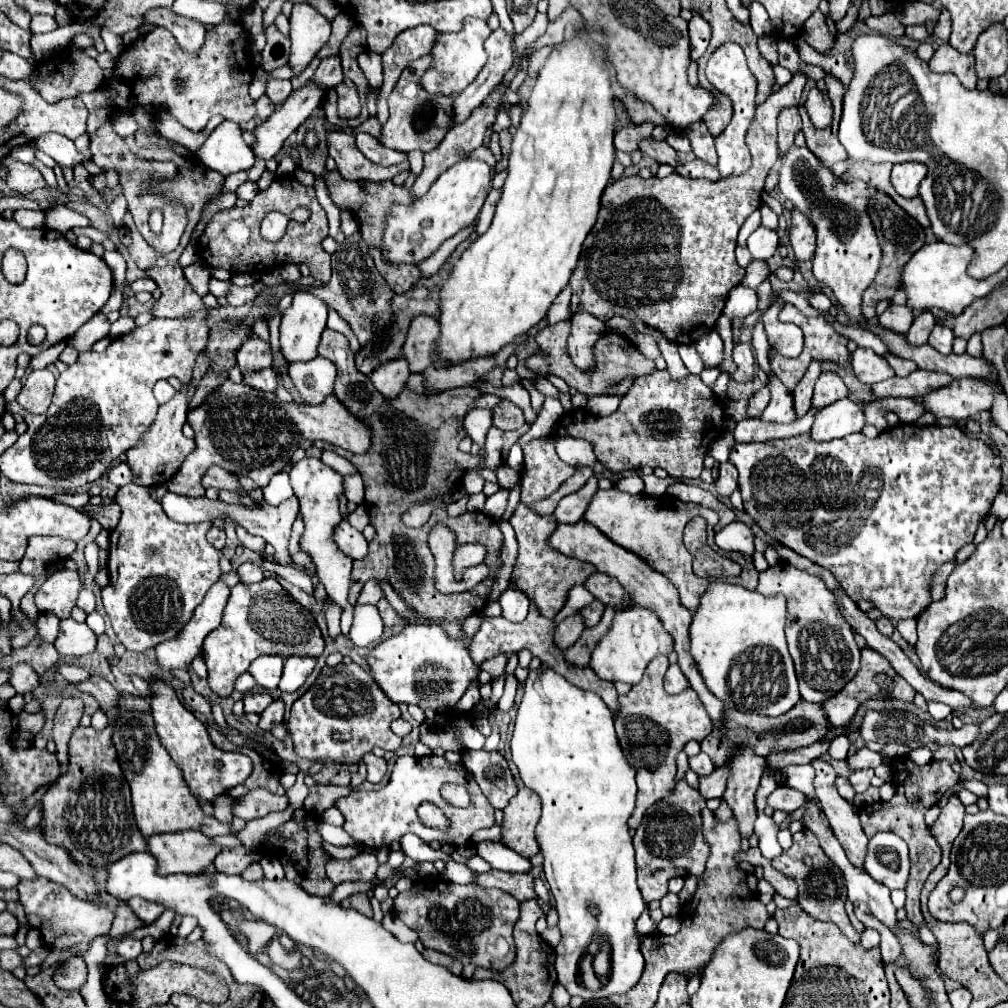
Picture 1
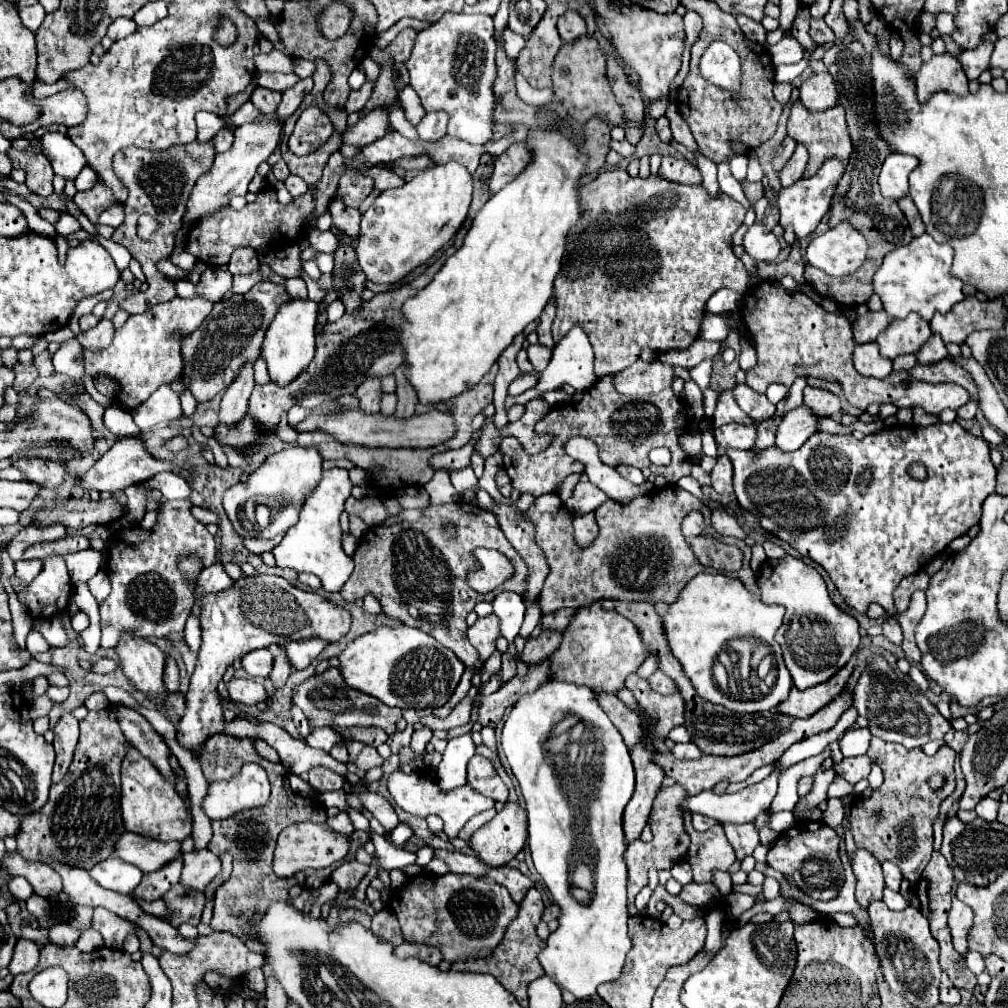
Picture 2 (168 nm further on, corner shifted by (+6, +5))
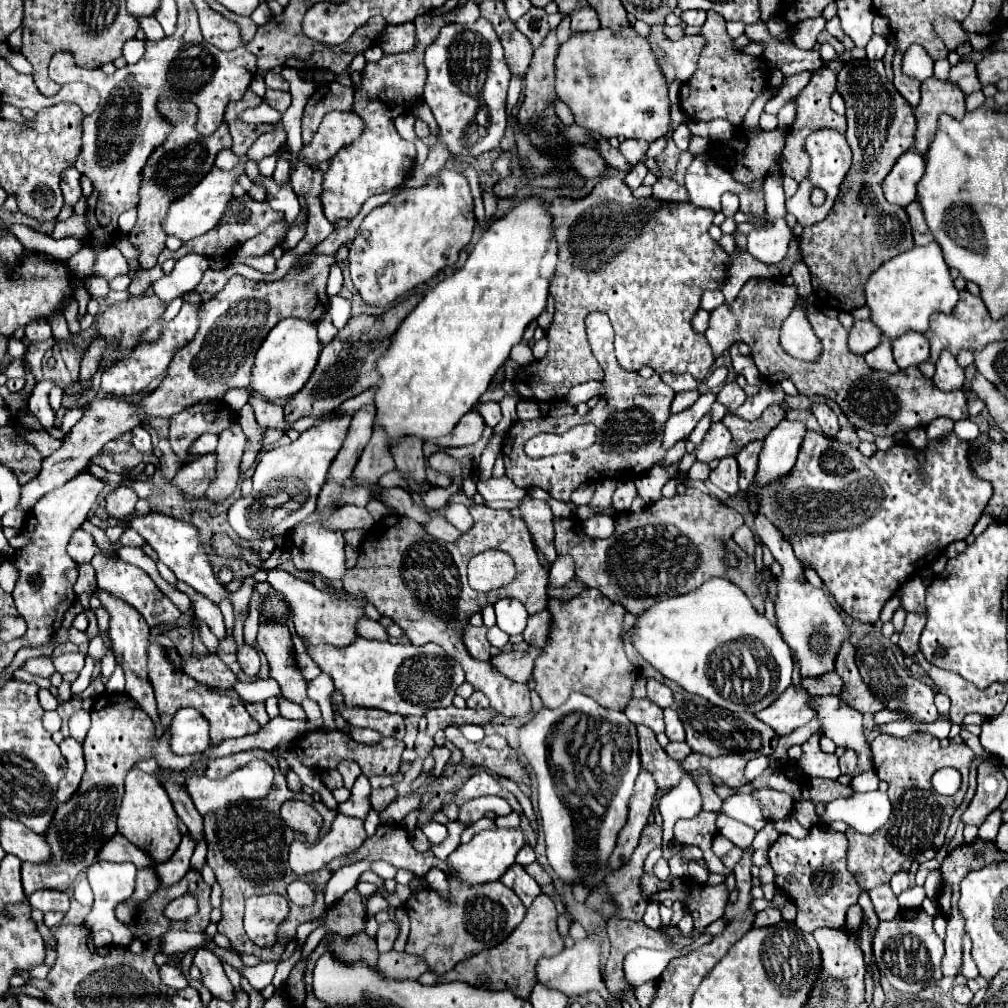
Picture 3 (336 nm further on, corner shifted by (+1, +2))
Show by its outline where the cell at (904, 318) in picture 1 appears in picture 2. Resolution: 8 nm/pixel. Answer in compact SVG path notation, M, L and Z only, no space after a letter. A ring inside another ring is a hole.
M885 311L867 313L867 315L859 317L857 323L853 325L853 339L855 339L857 343L875 341L877 335L887 329L889 323L891 323L891 317L889 317Z

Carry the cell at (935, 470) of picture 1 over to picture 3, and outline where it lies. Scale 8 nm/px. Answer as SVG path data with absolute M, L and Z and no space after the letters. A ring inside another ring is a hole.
M806 430L798 460L790 474L784 476L782 482L756 490L760 492L760 514L768 516L782 530L802 568L810 566L820 576L846 614L860 622L874 624L880 618L886 600L890 600L912 576L930 568L950 542L964 540L982 516L982 510L992 496L992 486L974 476L966 458L968 442L958 440L954 434L946 436L942 442L928 444L928 468L920 470L922 464L916 460L916 450L908 444L894 444L888 452L876 452L866 458L860 450L842 440Z

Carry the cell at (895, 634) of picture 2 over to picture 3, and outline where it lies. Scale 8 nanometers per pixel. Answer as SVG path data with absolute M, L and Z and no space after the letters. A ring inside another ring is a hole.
M908 612L906 616L906 624L904 624L904 630L900 632L900 650L908 656L914 656L918 652L918 638L920 638L920 632L926 624L926 618L922 614L914 614L914 612Z

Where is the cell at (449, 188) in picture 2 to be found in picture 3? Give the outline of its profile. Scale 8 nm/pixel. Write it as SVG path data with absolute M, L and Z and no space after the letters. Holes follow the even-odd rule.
M446 168L440 170L436 176L432 176L426 186L402 190L400 194L392 196L384 206L374 208L360 224L360 230L352 240L348 256L350 278L362 302L368 306L390 306L396 298L438 276L448 266L454 266L460 250L470 242L474 226L476 226L474 202L468 180L462 174Z

